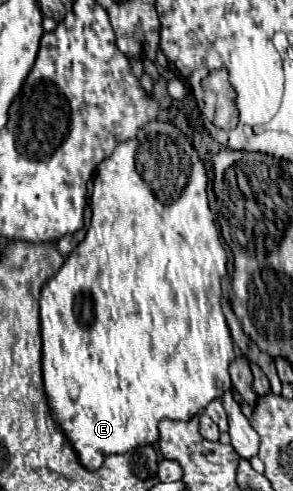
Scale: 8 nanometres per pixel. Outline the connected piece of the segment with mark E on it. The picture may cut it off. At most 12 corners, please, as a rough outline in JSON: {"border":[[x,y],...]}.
{"border":[[171,123],[99,163],[41,289],[79,463],[231,389],[227,253]]}

